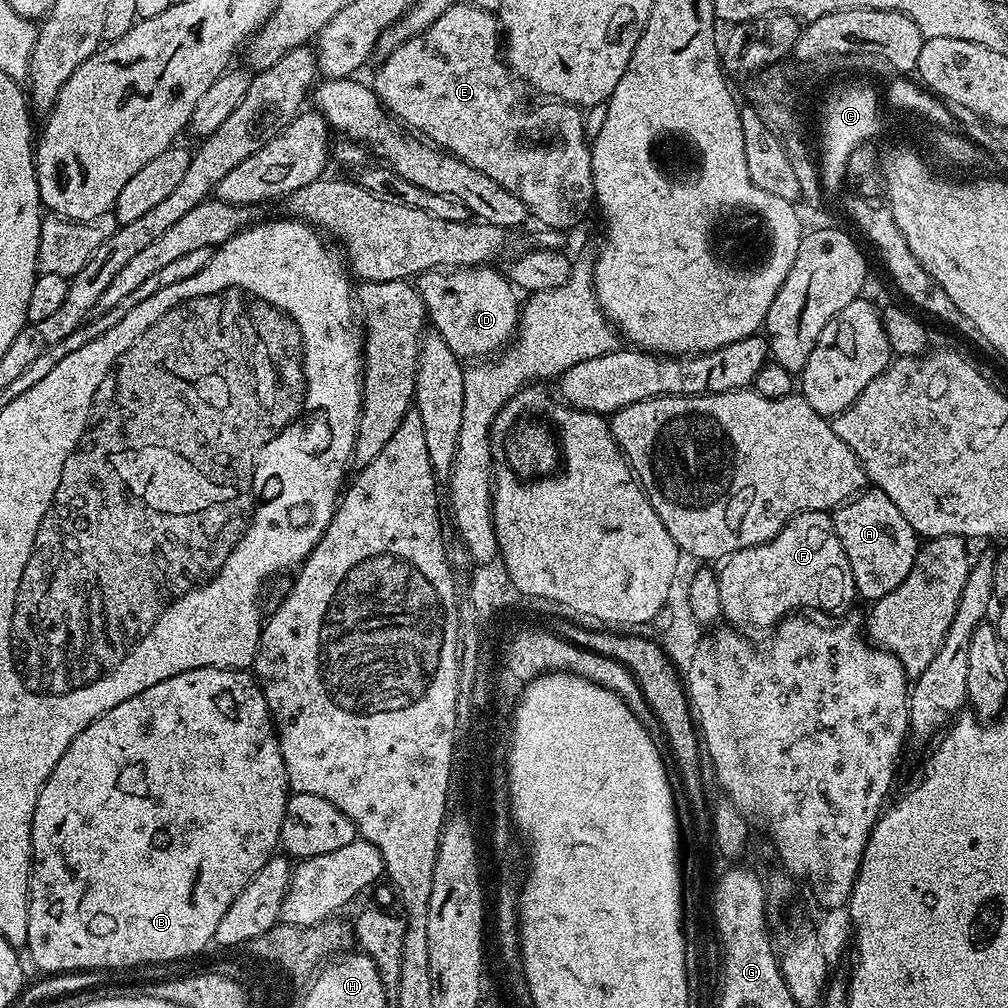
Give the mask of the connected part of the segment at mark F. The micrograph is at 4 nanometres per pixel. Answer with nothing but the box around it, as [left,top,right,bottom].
[718,512,858,629]

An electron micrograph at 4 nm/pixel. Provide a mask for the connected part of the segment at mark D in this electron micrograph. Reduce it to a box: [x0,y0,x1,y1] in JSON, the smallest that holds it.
[414,266,520,362]

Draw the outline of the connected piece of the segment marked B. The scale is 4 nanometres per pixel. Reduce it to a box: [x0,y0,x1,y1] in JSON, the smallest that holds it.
[26,668,290,972]

